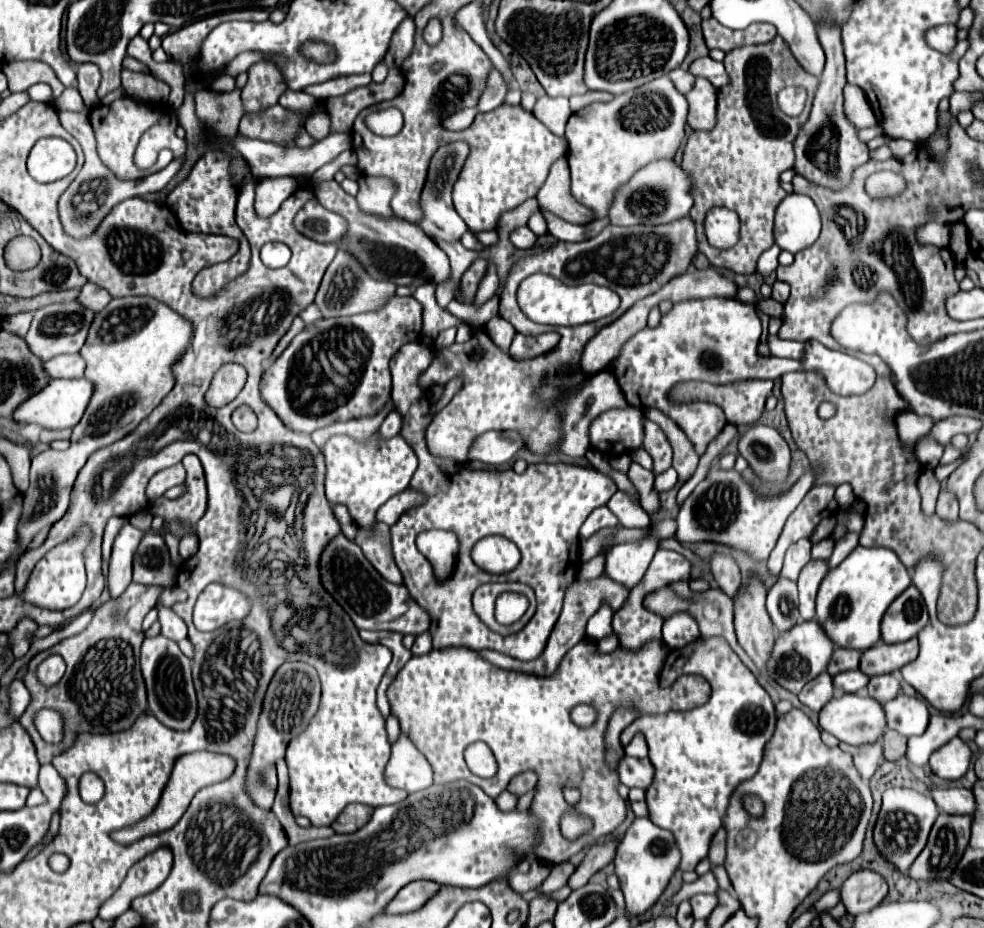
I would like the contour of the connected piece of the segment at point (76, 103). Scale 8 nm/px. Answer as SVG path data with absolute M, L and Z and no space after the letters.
M74 87L64 89L64 93L60 95L60 99L56 99L56 105L58 105L58 109L84 111L84 113L88 113L88 111L90 111L90 109L84 105L84 101L82 101L82 97L80 97L78 89L74 89Z

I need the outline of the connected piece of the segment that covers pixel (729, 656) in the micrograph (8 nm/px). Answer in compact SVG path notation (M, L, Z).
M698 637L692 645L670 651L660 673L660 685L670 687L684 673L702 675L710 683L710 701L688 713L638 717L624 729L620 741L626 745L636 733L644 735L650 761L656 769L654 783L646 791L650 819L674 833L682 851L680 871L694 871L708 855L714 833L722 827L730 793L740 781L750 779L758 771L764 745L776 727L776 713L770 695L724 637Z

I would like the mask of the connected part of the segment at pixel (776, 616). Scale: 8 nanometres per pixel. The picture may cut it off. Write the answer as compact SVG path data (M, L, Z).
M778 577L778 581L770 587L768 599L766 599L768 615L770 615L778 633L788 631L790 627L794 627L796 623L802 621L796 601L798 601L796 581L790 581L786 577Z

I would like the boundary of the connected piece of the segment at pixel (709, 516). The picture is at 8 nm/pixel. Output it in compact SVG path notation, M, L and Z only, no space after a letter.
M712 467L708 477L699 483L694 491L680 506L676 517L677 531L675 538L678 541L718 541L748 553L756 561L766 561L770 551L774 549L778 535L788 519L788 515L798 507L802 497L812 489L814 473L808 473L784 495L762 499L758 497L748 483L740 477L738 471L722 471Z

